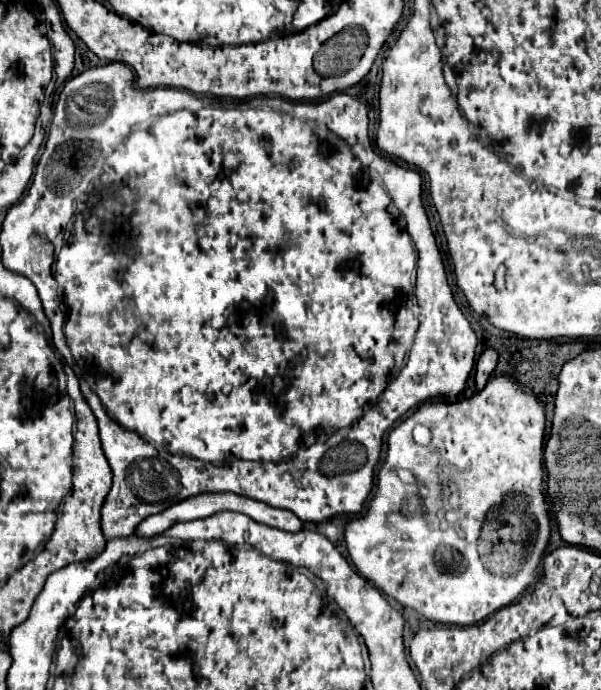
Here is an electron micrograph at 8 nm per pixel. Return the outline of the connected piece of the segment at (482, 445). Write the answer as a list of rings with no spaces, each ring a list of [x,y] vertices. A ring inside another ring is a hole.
[[[490,378],[490,382],[482,392],[476,392],[472,398],[454,404],[430,402],[418,408],[410,418],[398,424],[388,436],[386,460],[382,464],[382,470],[378,472],[376,496],[370,504],[370,510],[366,512],[366,516],[362,518],[358,516],[346,526],[344,534],[346,534],[348,552],[358,572],[364,578],[368,578],[382,593],[396,598],[400,604],[408,608],[418,610],[426,618],[442,624],[454,624],[454,626],[478,624],[480,620],[488,618],[492,612],[514,602],[520,594],[524,594],[528,588],[536,584],[538,580],[536,568],[550,538],[550,512],[546,498],[542,496],[544,428],[546,428],[544,410],[534,398],[534,394],[522,390],[522,386],[518,386],[510,378]],[[416,424],[430,428],[432,440],[428,446],[420,446],[414,442],[412,428]],[[506,496],[528,498],[528,502],[524,502],[524,510],[528,510],[528,514],[536,518],[536,546],[528,546],[522,534],[522,522],[528,526],[530,518],[524,518],[522,512],[510,508],[508,502],[504,502]],[[502,502],[504,502],[502,510],[496,508],[496,504]],[[486,526],[492,526],[492,530],[486,532],[484,544],[480,544],[482,542],[480,530],[486,530]],[[440,546],[452,550],[444,552],[440,550]],[[502,546],[508,550],[508,554],[488,556],[490,550],[498,550]]]

